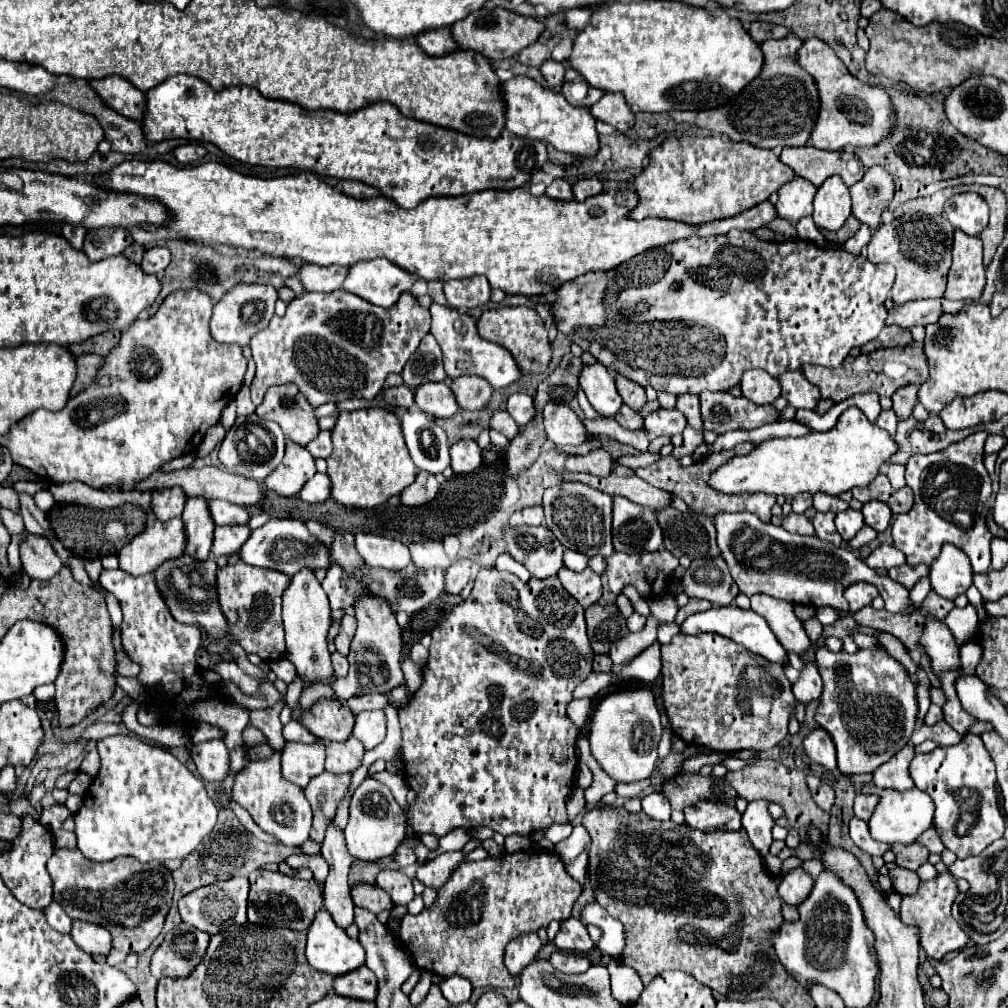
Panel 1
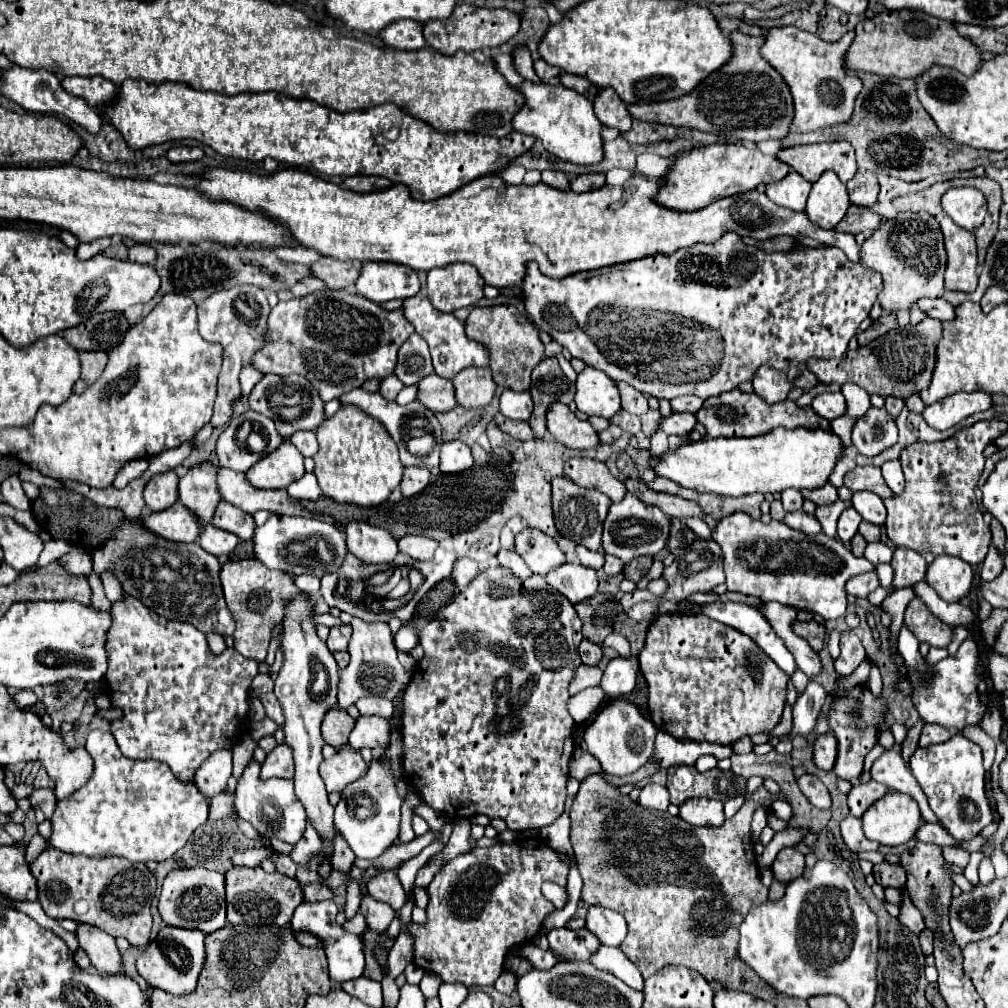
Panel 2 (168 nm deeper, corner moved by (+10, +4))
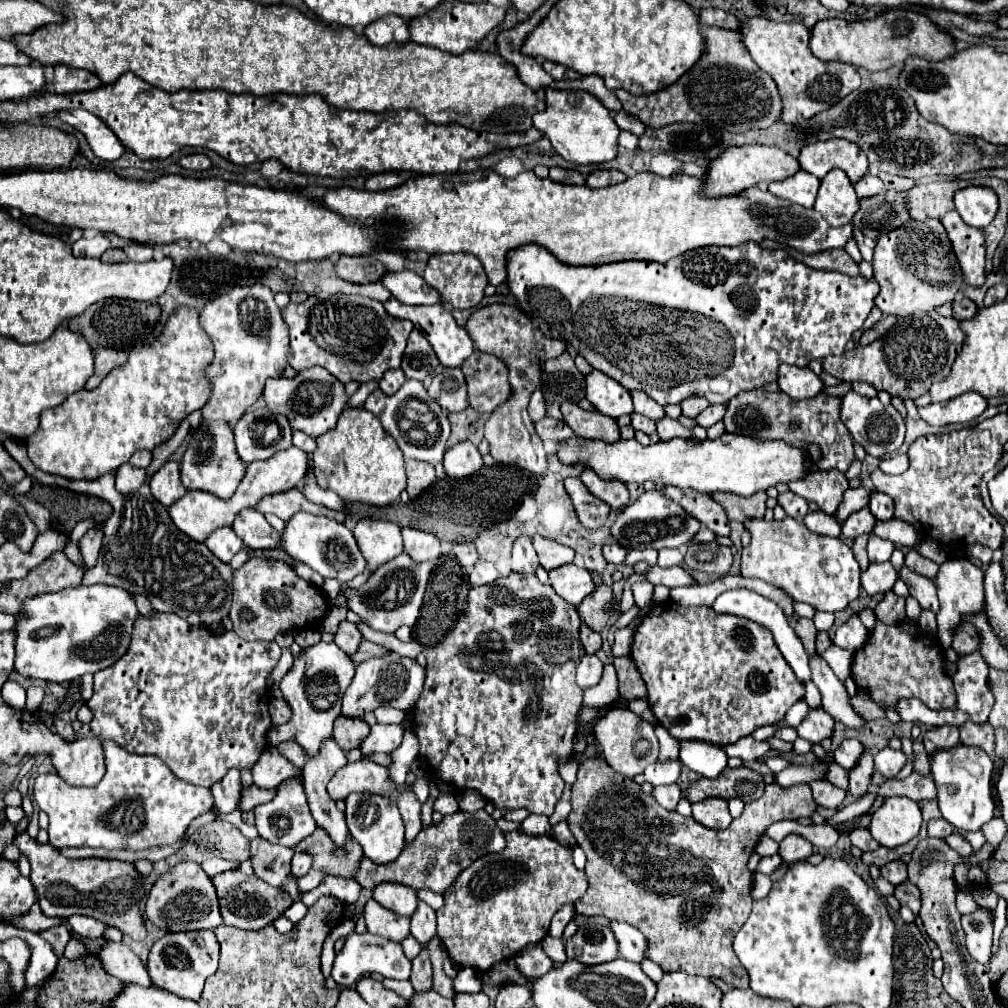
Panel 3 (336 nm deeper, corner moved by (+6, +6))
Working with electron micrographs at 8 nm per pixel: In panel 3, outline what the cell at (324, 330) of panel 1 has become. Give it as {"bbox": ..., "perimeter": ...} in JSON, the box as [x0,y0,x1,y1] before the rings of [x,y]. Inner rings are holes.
{"bbox":[281,295,413,383],"perimeter":[[[311,295],[303,303],[289,303],[281,315],[291,337],[289,365],[295,371],[319,365],[341,383],[381,381],[387,369],[399,369],[407,337],[413,331],[411,321],[391,317],[381,301],[361,295]]]}

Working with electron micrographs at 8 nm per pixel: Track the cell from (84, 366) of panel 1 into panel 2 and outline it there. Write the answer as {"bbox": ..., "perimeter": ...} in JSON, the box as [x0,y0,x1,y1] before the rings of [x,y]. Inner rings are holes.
{"bbox":[75,351,107,393],"perimeter":[[[87,351],[81,353],[81,377],[75,383],[75,393],[83,393],[105,369],[107,365],[107,353],[103,351]]]}

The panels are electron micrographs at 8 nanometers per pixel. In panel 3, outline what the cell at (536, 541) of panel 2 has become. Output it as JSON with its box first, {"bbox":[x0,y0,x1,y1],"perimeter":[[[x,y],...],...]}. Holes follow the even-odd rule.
{"bbox":[533,535,575,571],"perimeter":[[[541,535],[533,537],[533,545],[535,545],[535,551],[537,551],[539,563],[541,563],[541,567],[545,571],[551,571],[551,569],[557,569],[561,565],[573,563],[575,551],[571,551],[565,545],[559,545],[559,543],[551,541],[551,539],[543,539]]]}

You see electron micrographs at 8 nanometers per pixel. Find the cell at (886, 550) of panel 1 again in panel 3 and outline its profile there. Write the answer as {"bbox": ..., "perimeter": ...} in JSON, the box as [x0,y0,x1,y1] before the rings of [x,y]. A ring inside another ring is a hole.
{"bbox":[867,535,895,563],"perimeter":[[[875,535],[869,537],[869,545],[867,545],[867,553],[869,553],[869,561],[871,563],[881,563],[881,561],[889,561],[891,553],[893,553],[895,545],[891,541],[879,539]]]}

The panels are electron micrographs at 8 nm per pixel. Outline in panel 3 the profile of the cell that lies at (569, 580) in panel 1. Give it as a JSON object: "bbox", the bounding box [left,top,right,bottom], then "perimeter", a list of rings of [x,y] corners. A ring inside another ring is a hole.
{"bbox":[549,563,597,605],"perimeter":[[[573,563],[553,569],[549,573],[549,583],[557,591],[559,597],[563,597],[565,601],[569,601],[573,605],[581,603],[597,587],[591,573],[587,569],[581,571],[581,567],[573,565]]]}

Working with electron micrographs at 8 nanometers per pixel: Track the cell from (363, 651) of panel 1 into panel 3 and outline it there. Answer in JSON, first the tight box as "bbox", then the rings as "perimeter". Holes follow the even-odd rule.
{"bbox":[341,651,425,717],"perimeter":[[[389,651],[385,657],[367,659],[357,665],[357,673],[343,695],[341,713],[345,717],[363,717],[367,711],[373,711],[375,707],[381,705],[407,711],[415,705],[415,699],[423,689],[423,681],[425,681],[425,667],[421,667],[415,659],[401,657],[395,651]]]}

